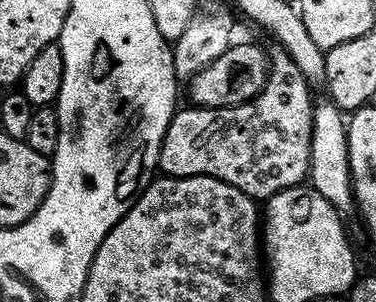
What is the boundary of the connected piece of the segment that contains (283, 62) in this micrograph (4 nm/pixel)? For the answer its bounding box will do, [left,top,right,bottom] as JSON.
[158,48,316,200]

